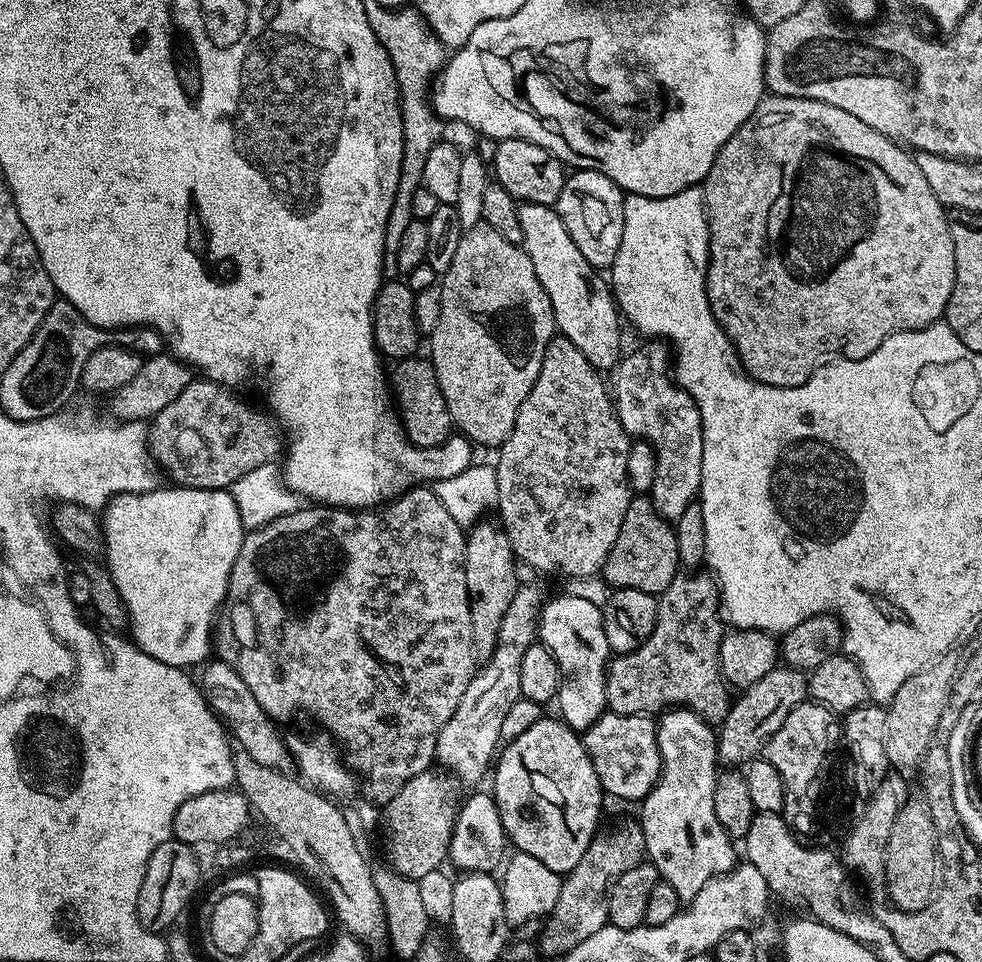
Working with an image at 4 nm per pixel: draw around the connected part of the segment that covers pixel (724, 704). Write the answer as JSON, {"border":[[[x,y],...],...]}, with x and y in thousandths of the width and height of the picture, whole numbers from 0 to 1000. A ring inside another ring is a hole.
{"border":[[[713,597],[689,598],[688,602],[682,605],[680,612],[671,616],[670,627],[668,629],[668,650],[662,659],[662,663],[658,663],[658,667],[654,667],[654,672],[650,672],[650,676],[646,676],[645,678],[632,678],[622,683],[619,692],[619,704],[617,705],[617,723],[619,726],[618,739],[628,740],[634,744],[650,744],[653,742],[668,742],[673,738],[691,734],[693,736],[702,736],[707,742],[711,742],[716,748],[720,748],[721,752],[726,755],[732,754],[739,746],[739,742],[746,734],[747,723],[737,704],[733,702],[733,668],[739,656],[739,649],[735,643],[733,613],[728,602],[726,602],[724,598],[709,598]]]}

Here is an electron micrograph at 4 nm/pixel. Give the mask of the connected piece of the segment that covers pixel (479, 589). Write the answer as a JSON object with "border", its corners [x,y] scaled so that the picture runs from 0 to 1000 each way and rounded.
{"border":[[[493,544],[482,545],[473,563],[473,591],[475,593],[475,613],[479,625],[481,670],[485,673],[485,681],[489,684],[500,682],[505,674],[511,641],[523,623],[527,610],[527,602],[525,603],[527,583],[521,574],[517,556],[513,554],[508,544]]]}

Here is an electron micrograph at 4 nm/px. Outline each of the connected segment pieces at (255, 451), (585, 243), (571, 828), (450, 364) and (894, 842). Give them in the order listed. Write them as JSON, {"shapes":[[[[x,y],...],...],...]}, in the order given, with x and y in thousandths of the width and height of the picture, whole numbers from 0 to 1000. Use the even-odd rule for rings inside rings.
{"shapes":[[[[197,393],[165,426],[155,433],[150,442],[151,468],[155,472],[155,480],[164,492],[172,495],[176,504],[185,507],[209,507],[210,509],[232,509],[255,489],[268,482],[276,482],[286,473],[291,464],[291,453],[284,440],[272,427],[264,428],[256,424],[244,412],[239,412],[235,402],[211,393]]],[[[603,175],[584,178],[574,188],[572,202],[564,215],[572,227],[572,235],[576,235],[576,243],[585,247],[585,256],[589,256],[593,268],[597,268],[602,279],[622,280],[629,256],[633,256],[635,206],[636,201],[621,184]]],[[[552,746],[512,774],[503,807],[504,802],[503,839],[509,844],[520,880],[543,889],[566,907],[585,904],[609,867],[613,828],[594,768],[573,748]]],[[[492,231],[476,238],[473,244],[469,245],[466,252],[466,260],[462,263],[462,272],[458,272],[458,281],[454,281],[450,285],[446,298],[450,306],[450,327],[446,330],[446,339],[438,347],[438,353],[440,353],[438,373],[444,386],[446,401],[450,405],[450,414],[454,414],[454,422],[460,431],[461,442],[467,448],[469,445],[483,460],[490,462],[493,466],[508,467],[513,456],[523,447],[523,439],[527,435],[527,426],[532,422],[536,410],[540,410],[540,405],[548,393],[548,385],[552,385],[554,365],[567,344],[562,315],[548,289],[548,285],[544,285],[544,272],[540,272],[540,268],[533,257],[530,254],[519,252],[515,247],[511,247],[511,243],[507,243],[507,239],[503,239],[503,235]]],[[[937,832],[918,835],[908,853],[906,875],[900,887],[900,907],[904,918],[904,935],[920,948],[934,948],[943,943],[954,922],[954,867],[944,835]]]]}

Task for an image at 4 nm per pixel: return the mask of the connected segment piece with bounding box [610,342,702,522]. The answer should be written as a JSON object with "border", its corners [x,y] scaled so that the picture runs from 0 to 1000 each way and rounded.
{"border":[[[656,356],[649,366],[634,371],[629,379],[631,392],[622,396],[621,403],[629,417],[629,427],[633,443],[640,448],[641,454],[662,459],[668,469],[670,486],[666,489],[666,505],[662,512],[665,526],[681,543],[688,542],[712,517],[715,501],[715,435],[707,414],[698,407],[682,390],[682,362],[676,356]]]}

